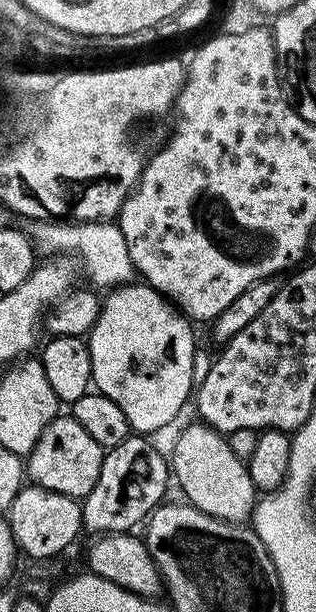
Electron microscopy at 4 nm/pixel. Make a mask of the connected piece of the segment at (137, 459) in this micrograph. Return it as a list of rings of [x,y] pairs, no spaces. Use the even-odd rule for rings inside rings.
[[[139,433],[128,435],[121,445],[106,448],[103,460],[101,461],[101,477],[97,477],[97,485],[82,500],[83,526],[92,536],[109,535],[112,533],[131,533],[136,530],[135,526],[142,524],[147,516],[164,502],[163,494],[167,491],[167,479],[169,483],[169,459],[162,455],[153,444],[150,438]]]

